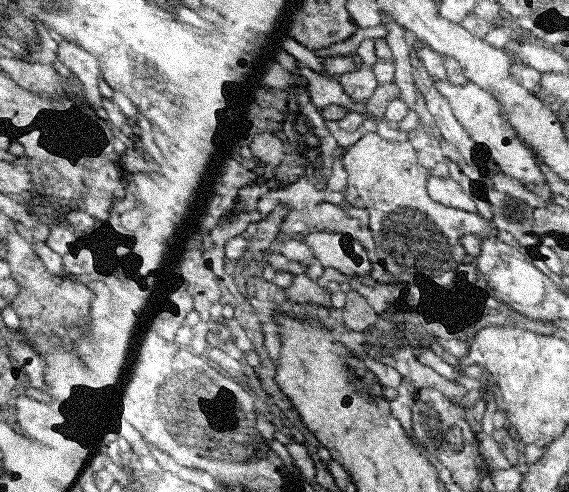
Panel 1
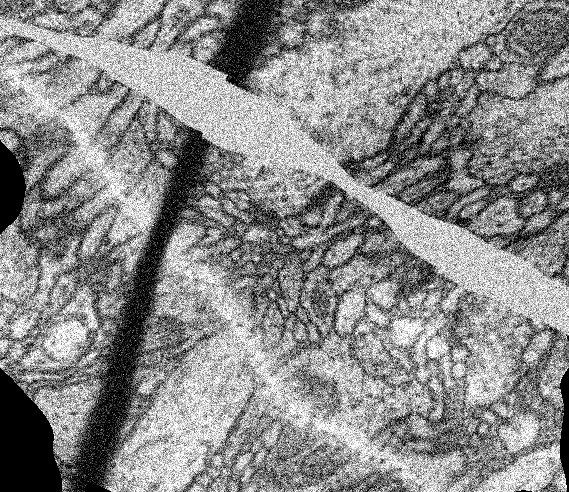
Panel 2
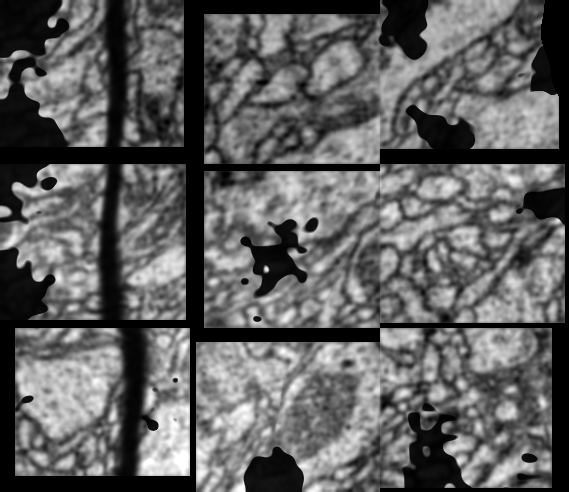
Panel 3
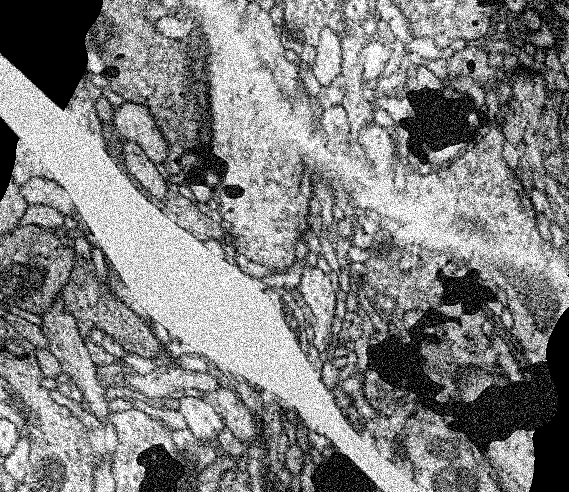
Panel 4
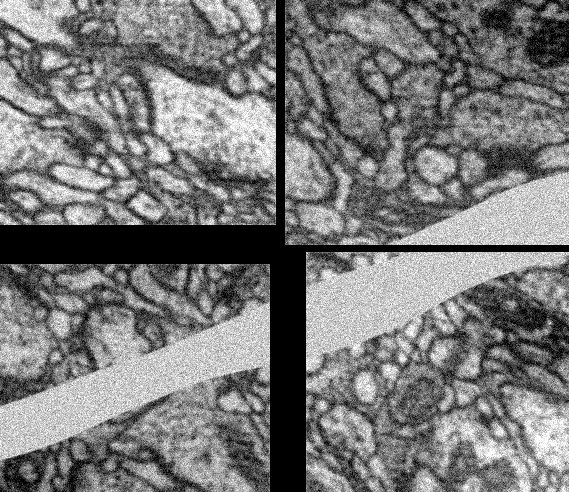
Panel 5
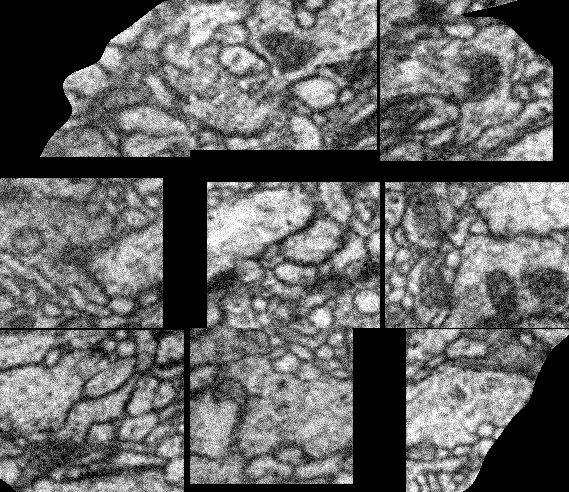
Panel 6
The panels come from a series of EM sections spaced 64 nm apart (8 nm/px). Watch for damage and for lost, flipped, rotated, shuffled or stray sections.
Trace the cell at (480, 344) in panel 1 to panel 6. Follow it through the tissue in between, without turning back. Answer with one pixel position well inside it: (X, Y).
(556, 194)

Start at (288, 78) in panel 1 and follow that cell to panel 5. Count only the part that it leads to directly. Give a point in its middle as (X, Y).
(240, 2)

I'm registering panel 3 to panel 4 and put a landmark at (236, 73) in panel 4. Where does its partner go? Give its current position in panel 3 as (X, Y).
(396, 80)

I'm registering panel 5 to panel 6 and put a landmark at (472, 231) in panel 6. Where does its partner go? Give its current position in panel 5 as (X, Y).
(477, 403)

